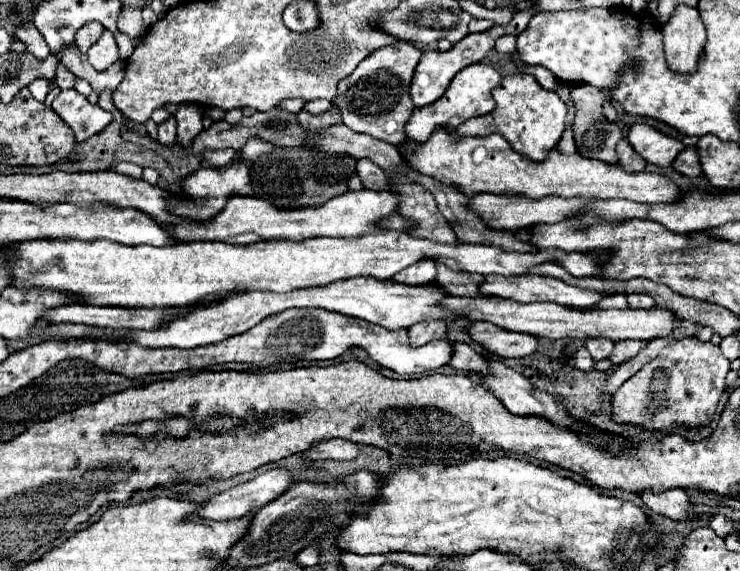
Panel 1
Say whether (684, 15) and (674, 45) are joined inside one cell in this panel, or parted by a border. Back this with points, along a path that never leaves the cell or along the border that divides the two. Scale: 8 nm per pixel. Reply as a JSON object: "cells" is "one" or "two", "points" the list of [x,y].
{"cells":"one","points":[[677,42]]}

